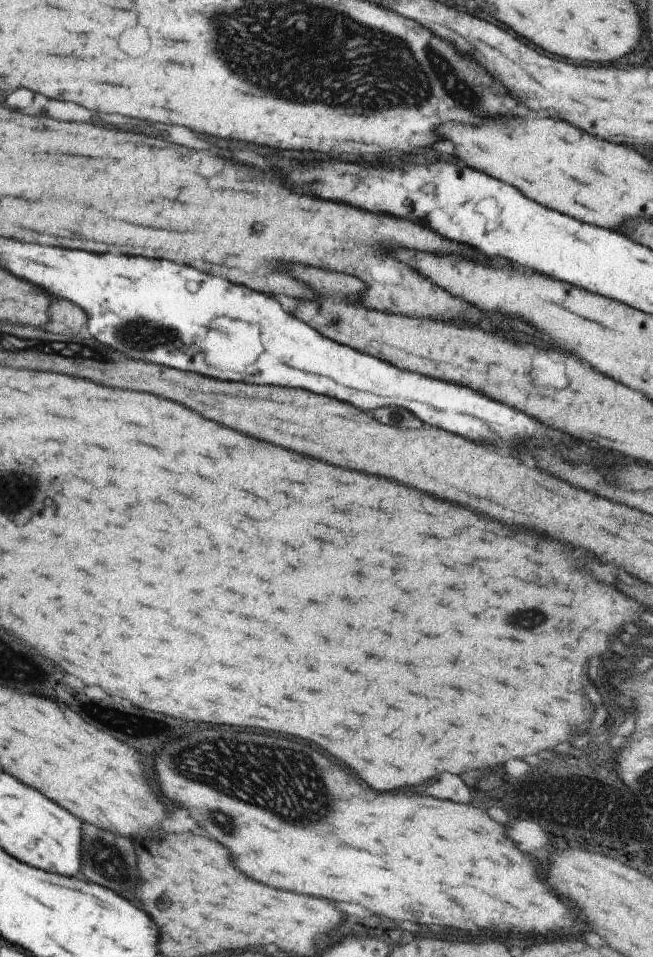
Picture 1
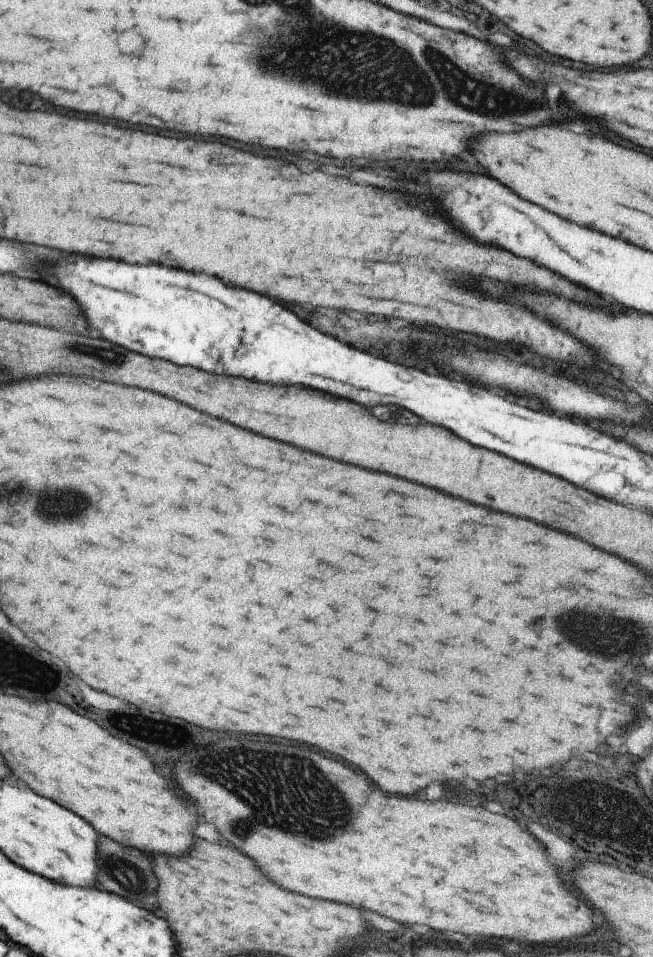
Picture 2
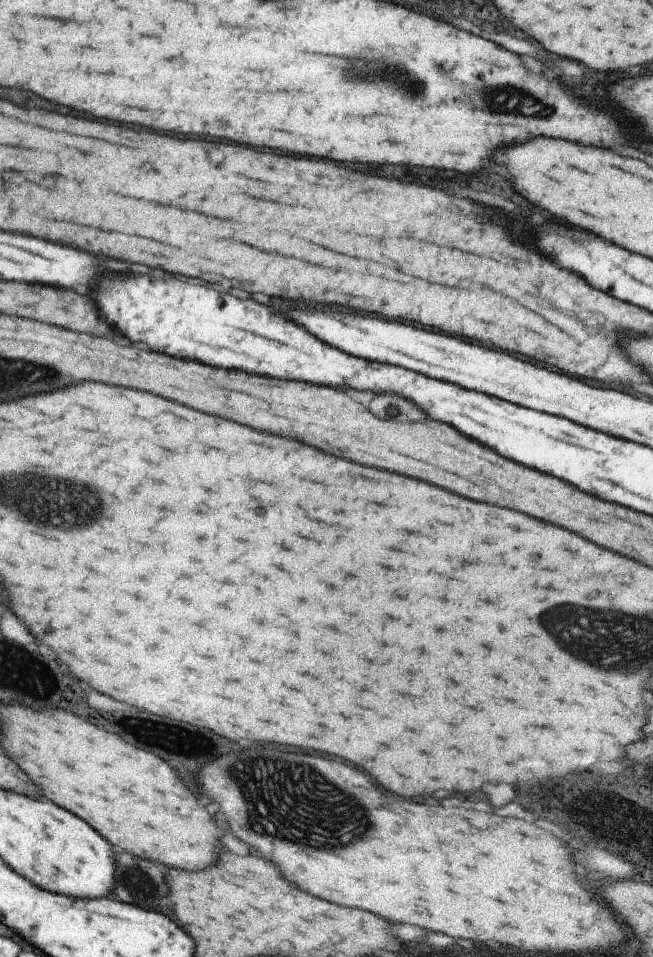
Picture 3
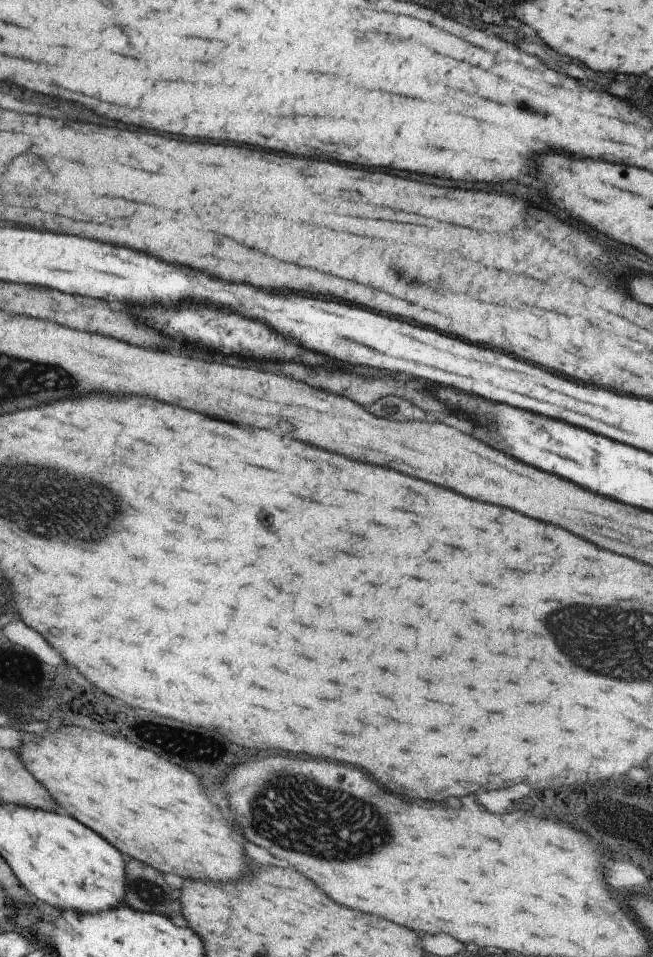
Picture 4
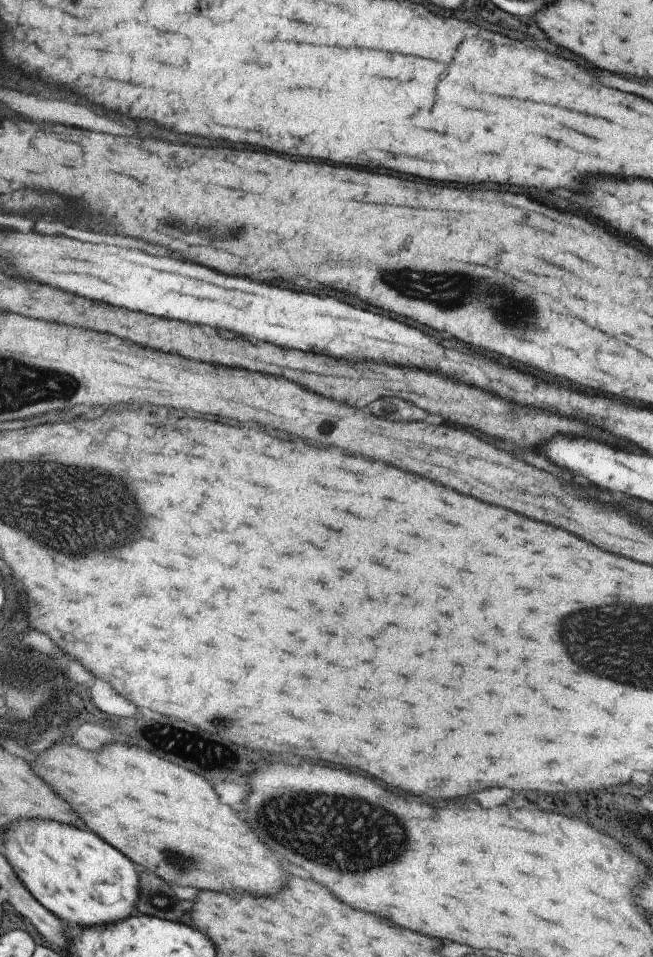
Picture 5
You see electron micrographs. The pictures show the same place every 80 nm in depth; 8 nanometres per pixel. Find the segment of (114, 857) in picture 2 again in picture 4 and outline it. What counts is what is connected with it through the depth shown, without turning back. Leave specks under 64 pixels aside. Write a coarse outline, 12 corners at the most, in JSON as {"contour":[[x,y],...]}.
{"contour":[[125,862],[123,900],[167,916],[177,892],[151,866]]}

